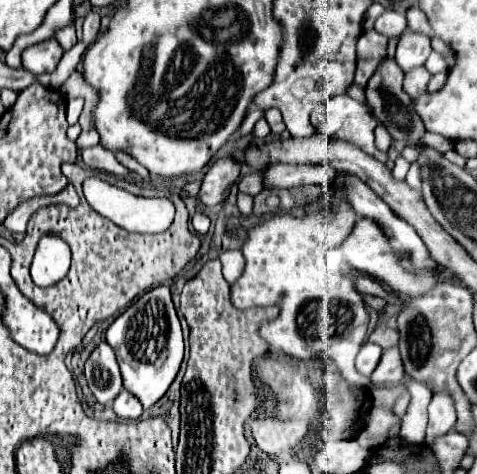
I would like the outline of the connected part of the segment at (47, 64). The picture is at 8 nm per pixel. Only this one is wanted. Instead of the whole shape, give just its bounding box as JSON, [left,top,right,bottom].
[23,40,63,74]

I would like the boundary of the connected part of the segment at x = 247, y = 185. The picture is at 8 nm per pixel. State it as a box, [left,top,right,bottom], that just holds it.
[239,172,265,196]

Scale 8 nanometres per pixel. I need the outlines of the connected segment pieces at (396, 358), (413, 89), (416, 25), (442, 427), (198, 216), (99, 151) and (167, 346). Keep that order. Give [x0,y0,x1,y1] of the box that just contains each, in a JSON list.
[[371,348,405,384],[403,68,431,100],[407,6,435,36],[427,392,457,444],[191,212,211,235],[83,146,129,176],[107,286,183,408]]

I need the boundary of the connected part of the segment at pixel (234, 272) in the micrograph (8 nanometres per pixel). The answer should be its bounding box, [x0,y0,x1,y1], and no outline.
[219,250,245,284]

